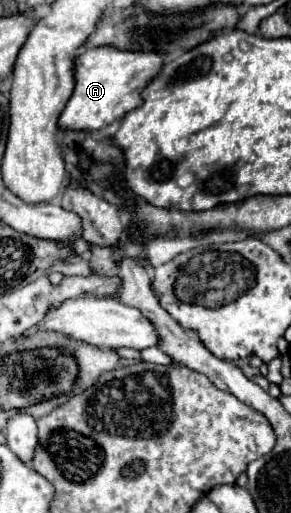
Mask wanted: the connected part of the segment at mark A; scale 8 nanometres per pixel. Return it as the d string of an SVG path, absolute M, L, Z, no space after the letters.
M112 47L86 49L74 63L74 93L58 117L60 131L94 131L102 129L128 111L142 105L140 91L160 71L162 59L158 53L130 53Z

